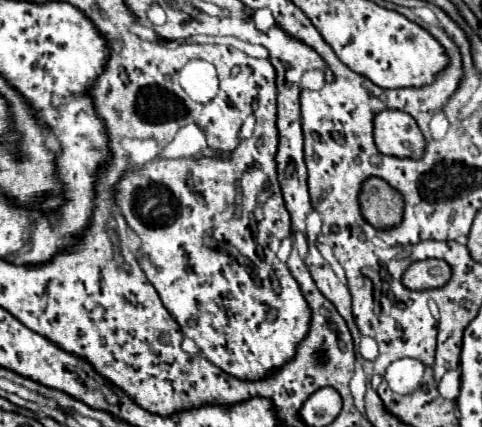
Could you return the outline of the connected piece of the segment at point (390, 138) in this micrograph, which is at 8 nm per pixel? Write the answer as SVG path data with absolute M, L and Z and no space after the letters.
M384 109L374 115L374 143L384 155L418 159L424 153L424 137L404 111Z

